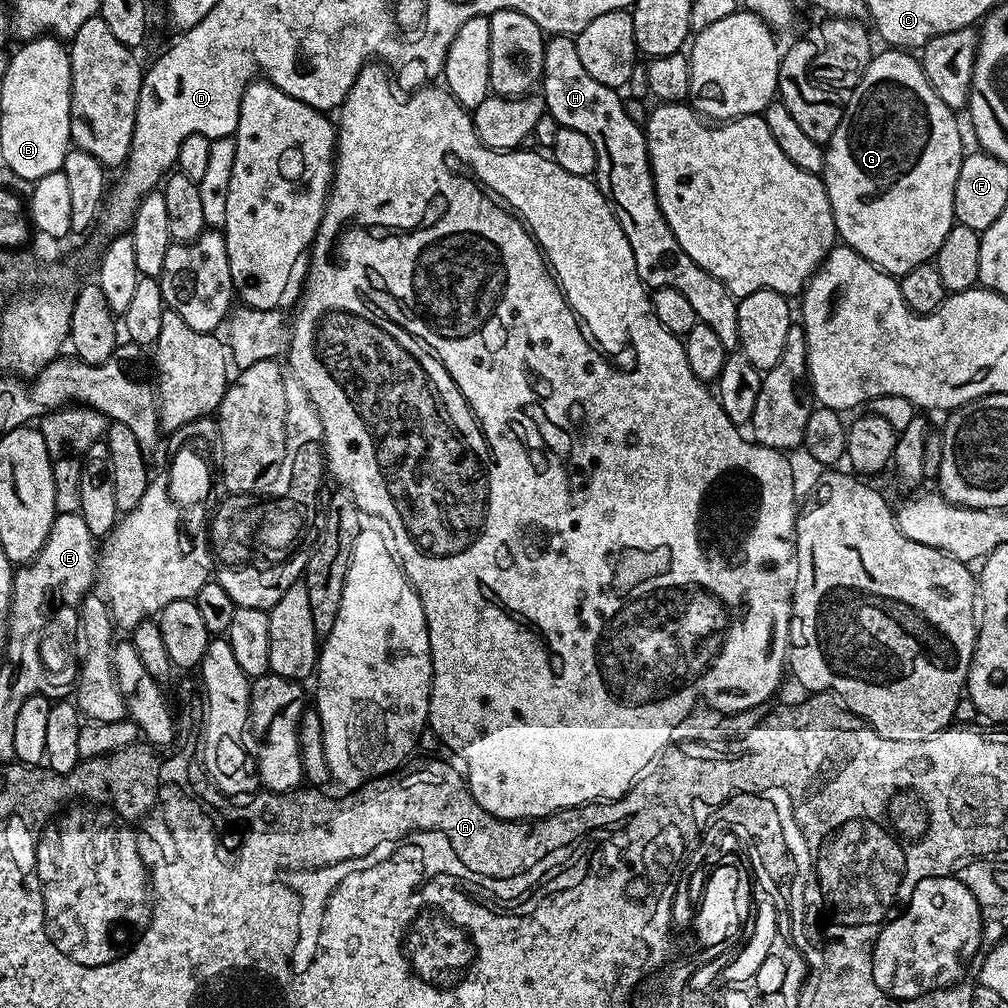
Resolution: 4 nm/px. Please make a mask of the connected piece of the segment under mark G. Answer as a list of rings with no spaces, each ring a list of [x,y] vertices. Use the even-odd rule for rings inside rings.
[[[884,50],[888,52],[877,51],[873,55],[872,61],[866,66],[866,74],[847,93],[842,122],[838,122],[838,130],[828,140],[826,151],[824,153],[824,170],[822,179],[824,181],[824,191],[830,198],[832,207],[832,222],[835,231],[838,233],[845,245],[853,248],[862,258],[869,260],[871,264],[881,268],[883,272],[889,274],[903,274],[917,268],[920,264],[927,264],[936,255],[936,251],[942,246],[946,239],[946,234],[950,234],[956,215],[954,214],[954,182],[958,182],[958,170],[962,166],[966,155],[964,140],[960,137],[960,124],[956,121],[957,113],[934,94],[930,82],[924,73],[923,63],[916,60],[911,51],[908,50]]]

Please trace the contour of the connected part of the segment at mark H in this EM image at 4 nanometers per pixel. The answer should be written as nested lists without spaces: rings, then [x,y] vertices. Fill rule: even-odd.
[[[555,34],[549,35],[544,42],[543,88],[544,107],[560,123],[560,127],[579,130],[581,134],[586,134],[586,138],[590,138],[596,155],[594,179],[600,186],[600,192],[612,205],[616,220],[622,226],[622,230],[630,242],[630,250],[634,250],[634,266],[638,278],[649,289],[673,288],[686,294],[686,302],[690,302],[690,306],[694,306],[697,321],[710,326],[710,330],[714,330],[714,334],[718,334],[724,349],[735,349],[738,344],[737,301],[726,290],[726,286],[722,286],[722,282],[718,282],[718,278],[714,278],[708,271],[699,268],[684,253],[682,246],[674,238],[674,234],[658,206],[652,167],[648,161],[648,142],[644,129],[626,116],[621,93],[610,86],[602,86],[602,82],[598,82],[594,78],[590,78],[590,74],[586,74],[586,66],[582,66],[582,58],[578,58],[578,50],[573,37]]]

